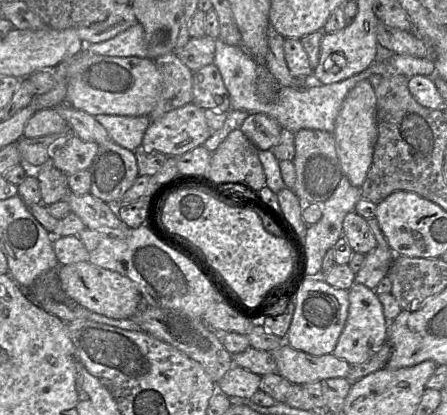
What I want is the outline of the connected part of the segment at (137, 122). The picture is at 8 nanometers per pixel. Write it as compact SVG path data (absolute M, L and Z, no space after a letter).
M99 114L94 117L107 130L112 141L131 151L141 145L144 133L151 123L149 116Z

